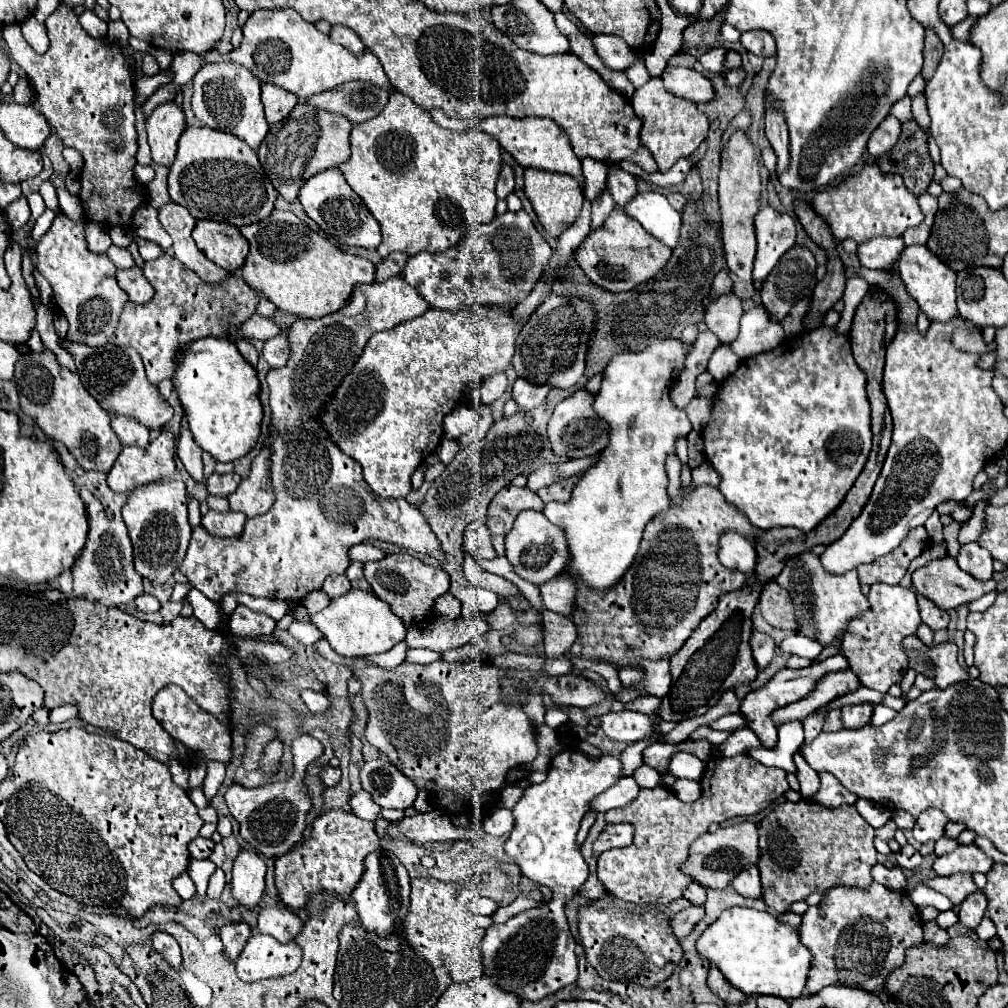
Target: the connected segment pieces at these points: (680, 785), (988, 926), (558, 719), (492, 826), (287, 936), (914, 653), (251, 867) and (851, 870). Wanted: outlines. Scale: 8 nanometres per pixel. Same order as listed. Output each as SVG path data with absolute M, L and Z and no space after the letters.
M677 780L673 784L673 792L677 794L677 798L681 798L683 802L695 802L701 796L701 786L695 780Z
M983 918L983 920L981 920L981 924L977 926L977 936L979 936L981 940L985 940L985 942L997 936L997 930L995 930L995 926L993 926L993 922L991 922L989 918Z
M549 708L547 710L547 714L545 714L545 724L549 726L549 728L559 728L561 724L565 722L565 712L563 710L559 710L559 708Z
M495 808L487 820L483 822L483 828L485 832L493 834L493 836L503 836L503 834L509 834L509 830L513 828L513 816L511 816L511 810L507 808Z
M263 908L259 912L259 932L277 938L279 942L291 942L301 934L305 922L289 908Z
M913 634L905 638L903 650L909 658L909 668L933 678L939 688L967 680L967 672L957 662L957 646L953 642L923 646L919 636Z
M243 850L234 860L231 880L231 896L247 910L259 906L265 892L265 862L259 854Z
M813 800L777 804L759 822L761 884L763 900L775 912L787 912L797 900L833 886L865 888L873 882L871 868L877 864L873 846L875 828L855 806L827 808Z

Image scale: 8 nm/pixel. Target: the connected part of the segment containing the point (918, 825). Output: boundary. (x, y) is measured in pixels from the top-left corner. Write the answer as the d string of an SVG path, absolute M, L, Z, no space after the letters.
M927 808L925 812L921 812L915 820L915 826L913 826L913 838L919 840L921 844L925 842L935 842L943 836L943 830L945 830L945 824L949 820L945 818L945 814L937 808Z

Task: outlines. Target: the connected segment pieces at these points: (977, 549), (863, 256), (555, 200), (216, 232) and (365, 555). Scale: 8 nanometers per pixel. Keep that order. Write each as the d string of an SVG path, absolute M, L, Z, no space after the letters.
M977 542L961 544L961 550L957 554L957 564L961 570L969 572L977 580L989 580L993 574L993 558Z
M873 238L865 244L859 244L857 254L865 268L893 270L901 250L905 250L905 242L901 242L901 238Z
M527 168L523 174L523 180L525 180L525 188L523 188L525 196L533 204L533 210L537 214L541 226L553 238L559 238L575 222L575 218L581 212L581 206L585 200L581 186L575 182L575 178L571 178L567 174L555 174L555 172L545 172L545 170L537 170L537 168Z
M199 220L193 228L193 240L213 264L229 272L237 272L249 254L249 244L239 228L225 222Z
M355 544L349 548L349 560L351 562L369 562L369 560L381 560L385 556L385 552L381 552L379 548L371 546L371 544Z

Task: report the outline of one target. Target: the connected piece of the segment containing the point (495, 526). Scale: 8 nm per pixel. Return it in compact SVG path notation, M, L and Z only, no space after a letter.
M505 486L501 488L487 510L487 526L491 534L507 534L513 528L515 518L523 510L543 510L543 500L529 488Z

